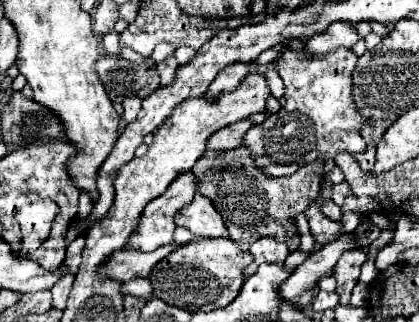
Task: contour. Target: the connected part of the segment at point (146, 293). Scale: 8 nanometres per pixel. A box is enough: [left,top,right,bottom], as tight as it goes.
[122,278,152,300]

